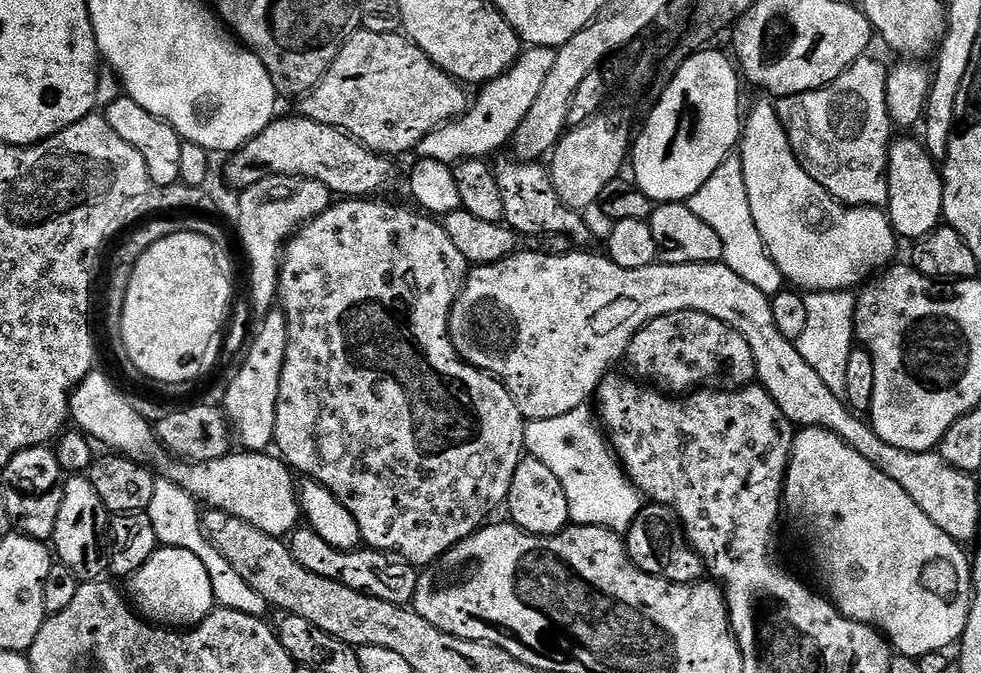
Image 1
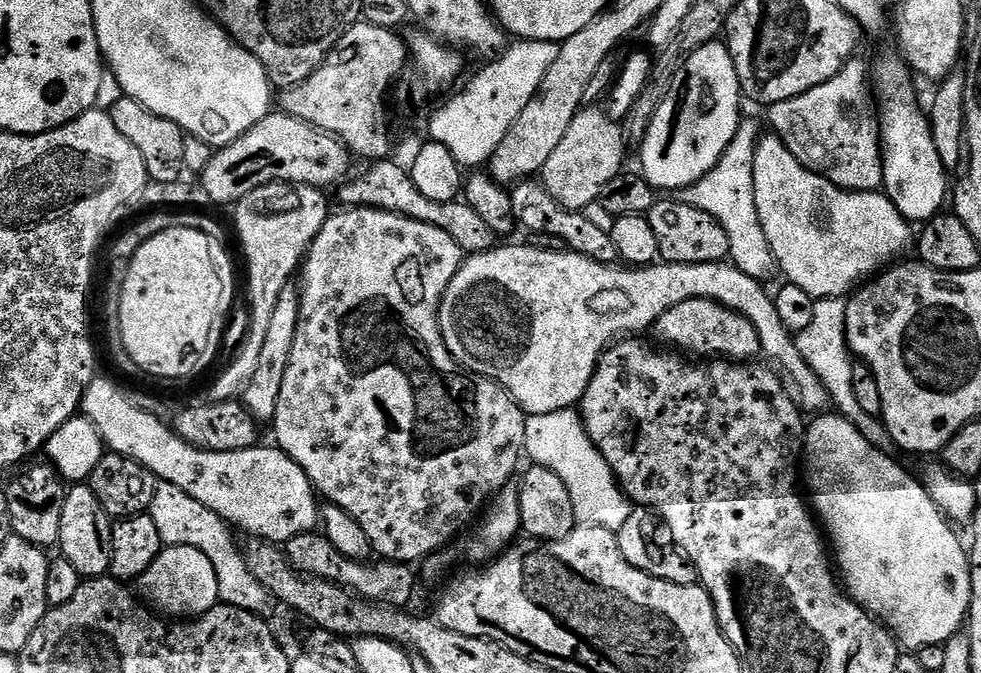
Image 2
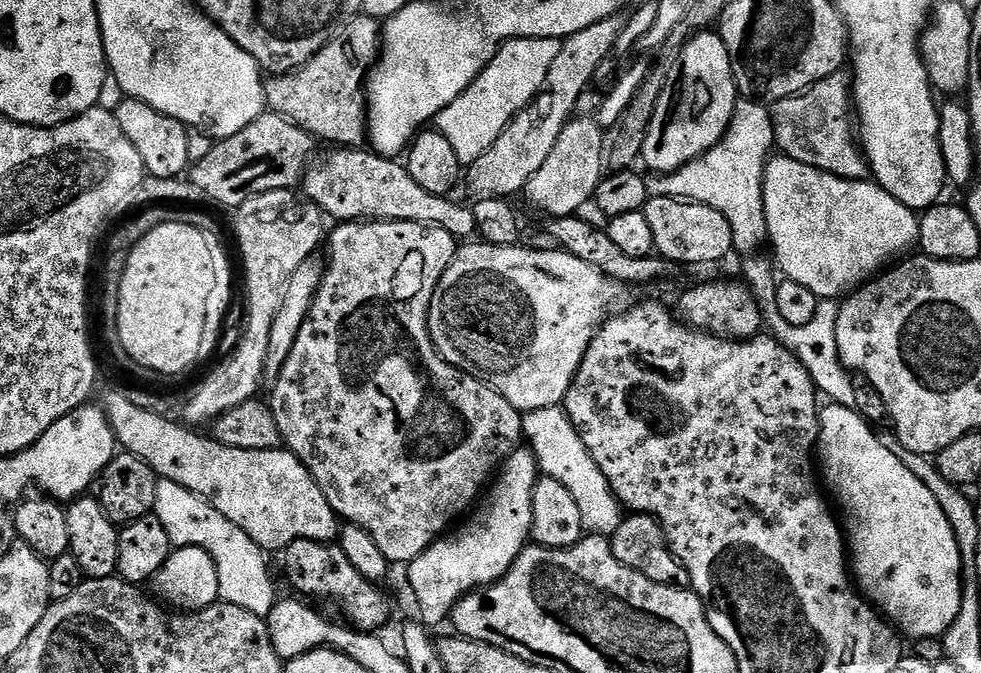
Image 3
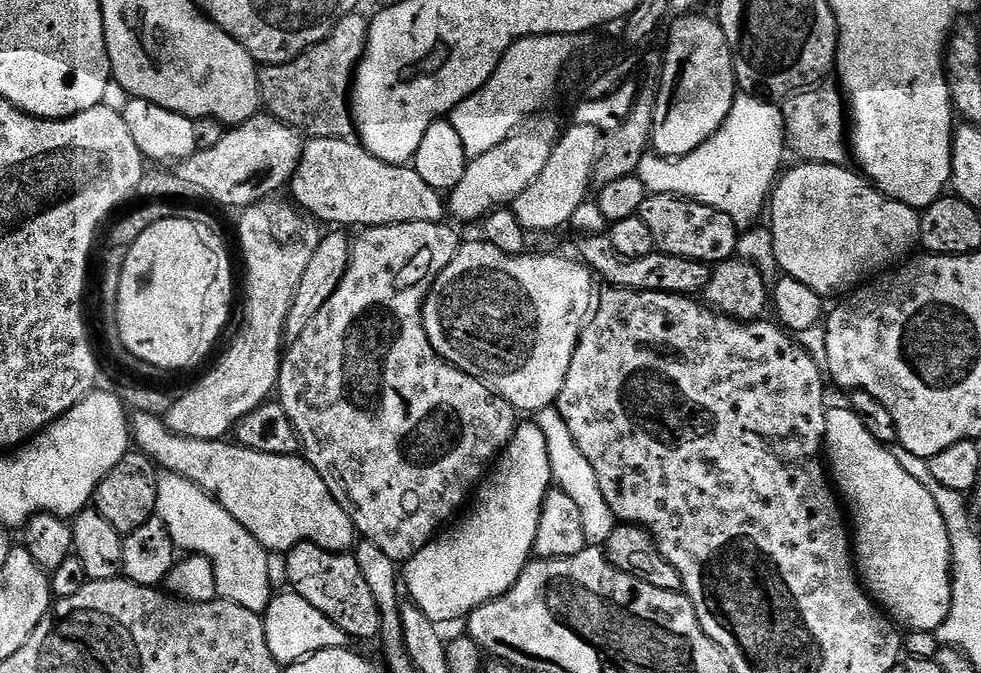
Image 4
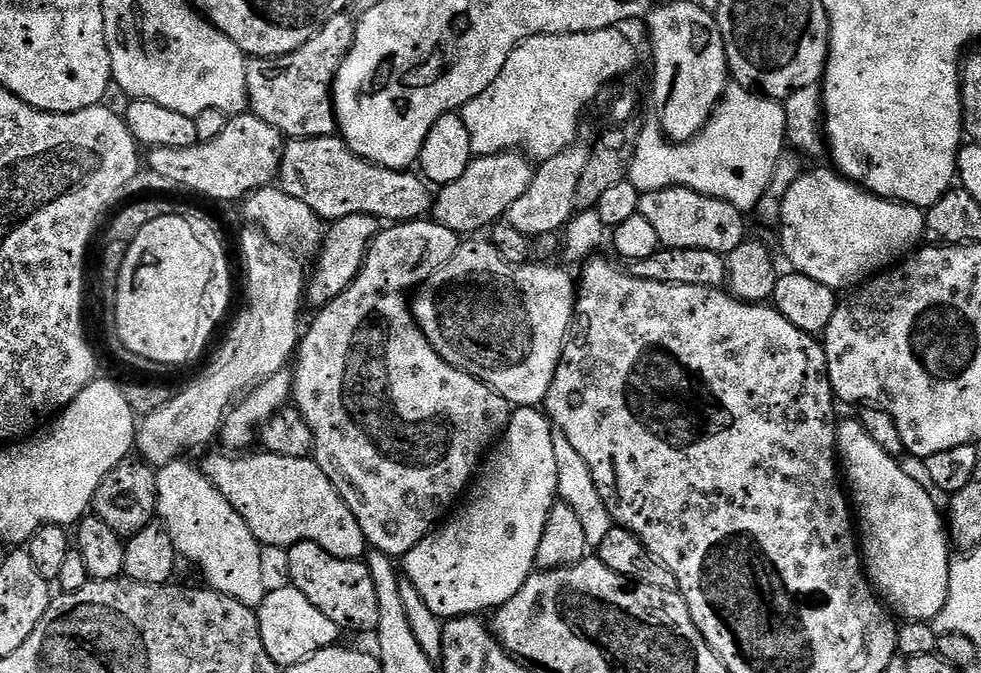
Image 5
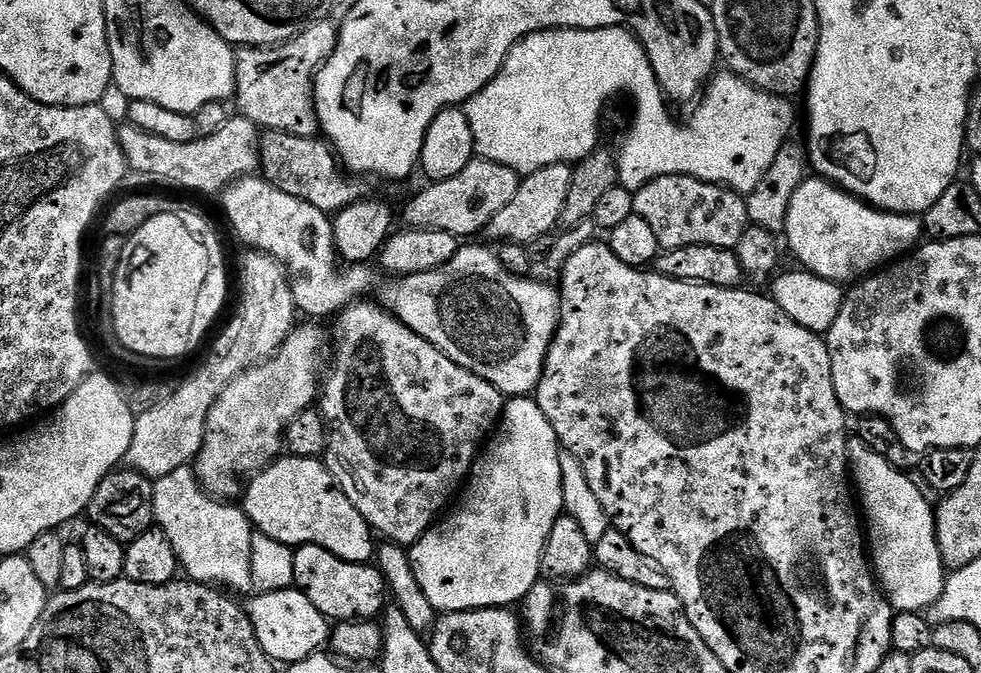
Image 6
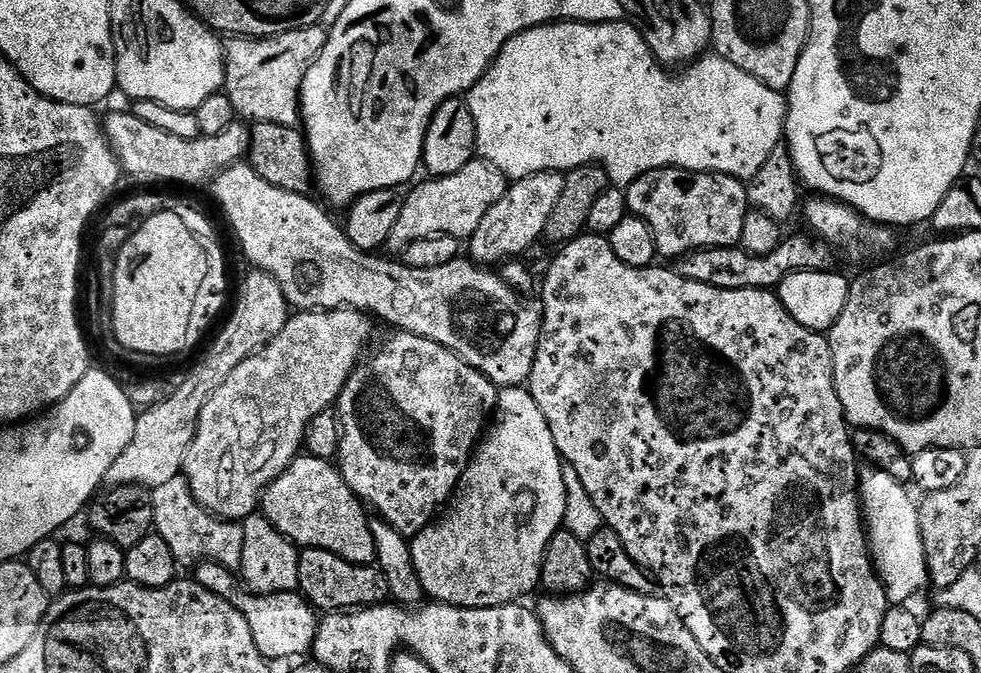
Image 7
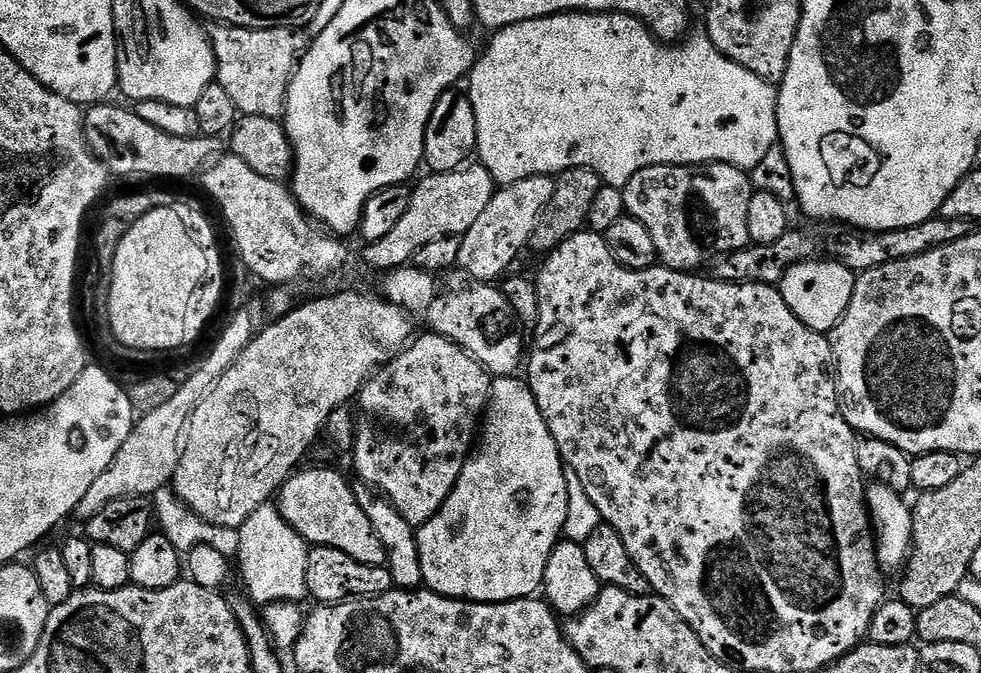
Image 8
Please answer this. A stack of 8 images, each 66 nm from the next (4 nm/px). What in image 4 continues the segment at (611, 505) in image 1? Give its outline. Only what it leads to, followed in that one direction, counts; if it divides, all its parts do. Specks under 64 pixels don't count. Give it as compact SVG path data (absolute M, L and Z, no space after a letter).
M556 407L543 408L535 413L534 423L546 437L546 450L550 454L550 470L555 487L570 494L570 499L578 505L578 510L582 514L582 527L589 545L602 546L610 538L618 521L610 506L606 506L606 497L602 494L602 486L598 486L598 474L594 474L594 466L586 462L586 457L582 455L582 450L578 450L574 438L570 438L570 430Z

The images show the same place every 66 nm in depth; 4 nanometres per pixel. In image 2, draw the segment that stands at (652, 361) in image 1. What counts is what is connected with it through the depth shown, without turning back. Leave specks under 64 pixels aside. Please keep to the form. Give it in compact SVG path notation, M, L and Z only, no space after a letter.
M694 298L690 302L678 302L666 314L656 319L654 332L668 344L693 352L696 358L723 358L728 362L748 362L751 356L759 357L760 336L746 317L713 300Z

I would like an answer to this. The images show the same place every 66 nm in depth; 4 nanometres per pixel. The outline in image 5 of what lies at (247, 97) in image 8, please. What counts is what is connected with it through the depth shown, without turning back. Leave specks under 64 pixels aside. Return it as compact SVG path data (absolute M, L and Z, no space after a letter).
M341 14L330 18L322 30L306 42L306 46L298 46L285 56L275 56L274 58L262 58L257 56L248 60L246 66L246 90L248 91L247 107L251 115L262 118L274 130L278 130L280 135L294 140L305 140L315 136L335 136L338 129L336 126L336 111L332 109L332 84L336 80L338 70L346 58L346 54L352 48L352 43L356 37L356 20L348 17L348 14Z

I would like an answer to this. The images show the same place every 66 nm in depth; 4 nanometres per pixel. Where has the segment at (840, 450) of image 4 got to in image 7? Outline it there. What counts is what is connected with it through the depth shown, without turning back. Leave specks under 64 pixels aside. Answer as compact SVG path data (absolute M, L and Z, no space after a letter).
M871 466L865 467L858 476L858 491L868 533L868 547L872 553L872 565L876 567L876 574L884 583L889 605L892 606L907 605L930 584L920 509L917 501L912 501L908 490L890 474L877 471Z

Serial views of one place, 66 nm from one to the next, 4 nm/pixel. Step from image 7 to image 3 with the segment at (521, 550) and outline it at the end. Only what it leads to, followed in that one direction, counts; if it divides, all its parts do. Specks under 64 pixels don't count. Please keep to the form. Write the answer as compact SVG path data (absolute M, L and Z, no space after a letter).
M531 447L517 448L504 461L475 511L459 527L435 540L425 552L418 554L418 558L407 565L408 584L420 603L419 619L425 625L433 626L443 620L445 623L463 596L495 584L508 573L518 554L529 543L534 486L541 475Z

